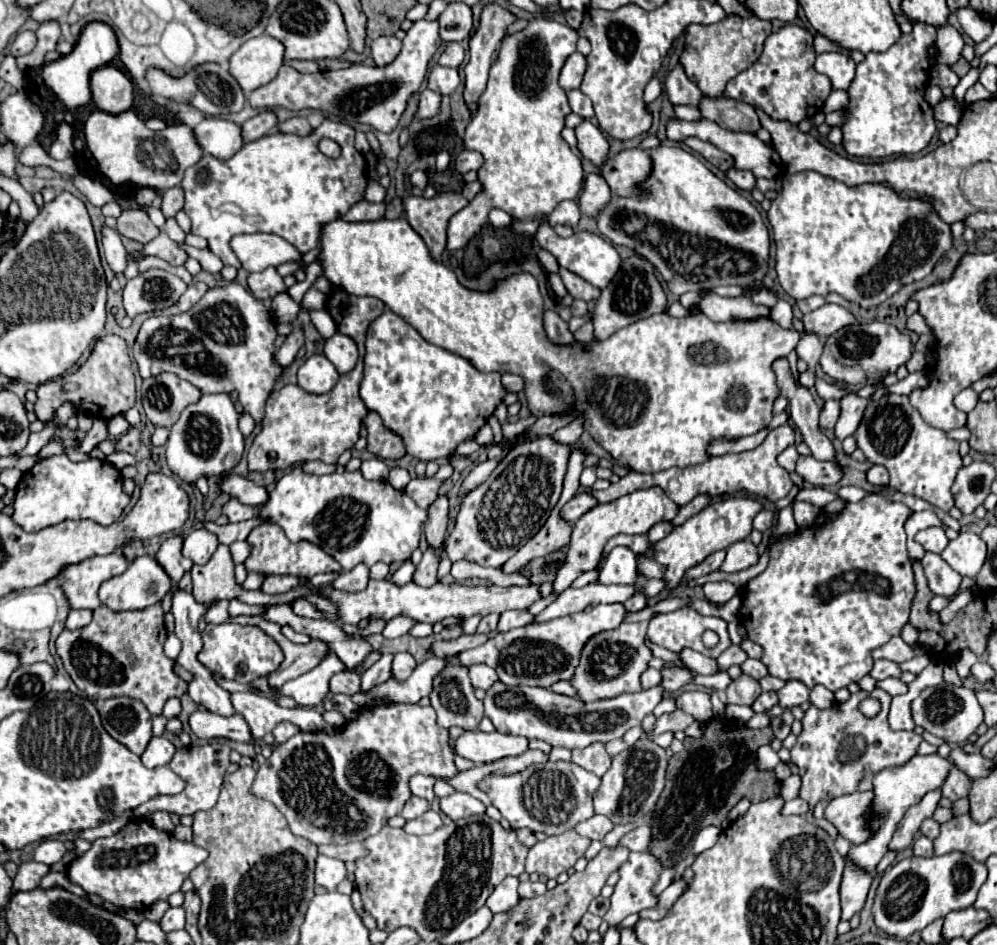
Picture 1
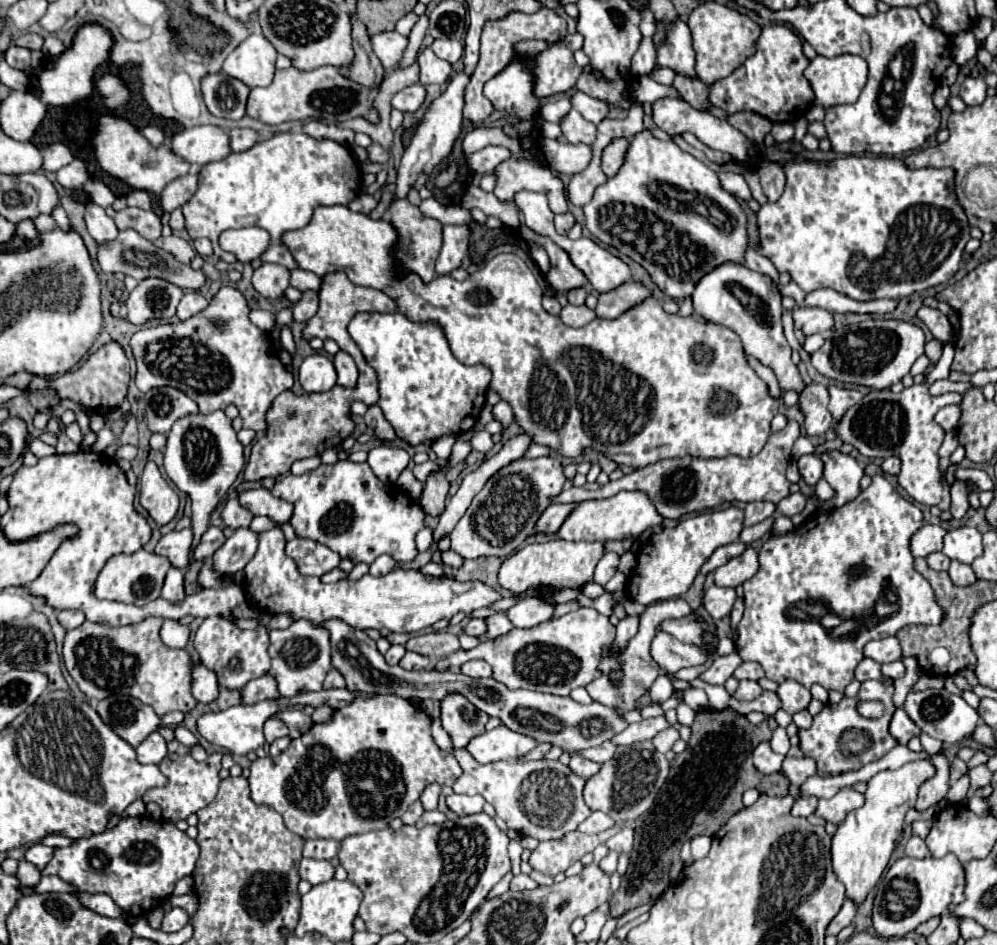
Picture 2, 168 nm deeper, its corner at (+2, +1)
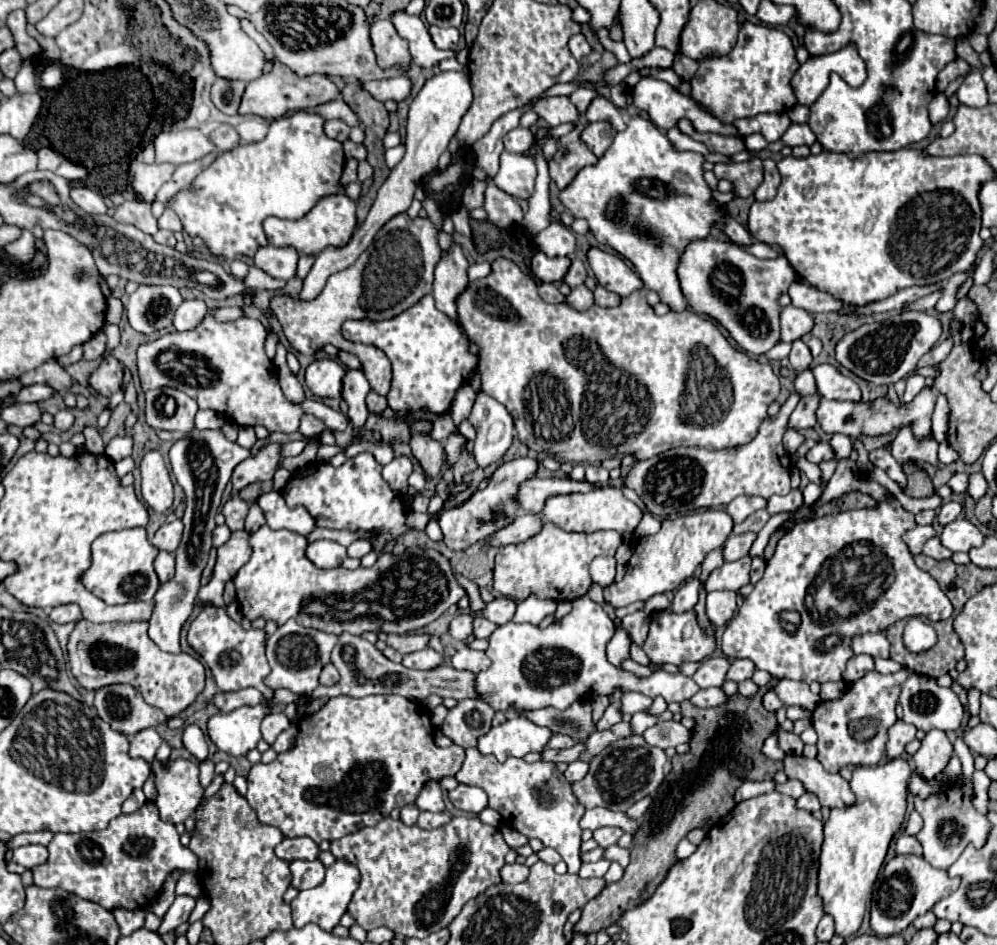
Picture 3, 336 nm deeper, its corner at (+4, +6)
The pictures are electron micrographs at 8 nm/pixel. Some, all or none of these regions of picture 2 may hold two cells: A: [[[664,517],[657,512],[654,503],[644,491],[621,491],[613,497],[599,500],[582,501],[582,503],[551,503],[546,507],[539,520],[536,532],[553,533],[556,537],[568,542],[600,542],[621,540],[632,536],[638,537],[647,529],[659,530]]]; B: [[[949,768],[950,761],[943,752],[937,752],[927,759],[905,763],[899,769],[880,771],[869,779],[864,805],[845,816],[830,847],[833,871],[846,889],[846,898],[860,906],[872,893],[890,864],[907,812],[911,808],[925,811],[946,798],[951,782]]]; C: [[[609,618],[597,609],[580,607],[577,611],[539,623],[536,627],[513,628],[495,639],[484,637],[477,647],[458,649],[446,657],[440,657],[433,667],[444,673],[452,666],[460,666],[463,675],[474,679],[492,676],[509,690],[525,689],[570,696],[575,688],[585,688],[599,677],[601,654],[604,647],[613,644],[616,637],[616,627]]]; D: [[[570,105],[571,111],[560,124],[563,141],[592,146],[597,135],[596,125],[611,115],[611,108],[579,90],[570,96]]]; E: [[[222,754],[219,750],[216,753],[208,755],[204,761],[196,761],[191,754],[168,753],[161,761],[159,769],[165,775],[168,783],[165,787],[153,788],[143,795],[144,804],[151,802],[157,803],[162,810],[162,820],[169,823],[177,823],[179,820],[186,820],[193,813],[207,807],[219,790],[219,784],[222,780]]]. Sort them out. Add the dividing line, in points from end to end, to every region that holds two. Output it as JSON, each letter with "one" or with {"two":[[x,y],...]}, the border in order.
{"A":{"two":[[578,503],[562,522],[556,534]]},"B":{"two":[[929,758],[928,760],[934,770],[933,775],[918,789],[914,802],[915,807]]},"C":{"two":[[459,665],[466,660],[481,659],[488,664],[492,675]]},"D":{"two":[[572,109],[574,108],[595,125]]},"E":"one"}

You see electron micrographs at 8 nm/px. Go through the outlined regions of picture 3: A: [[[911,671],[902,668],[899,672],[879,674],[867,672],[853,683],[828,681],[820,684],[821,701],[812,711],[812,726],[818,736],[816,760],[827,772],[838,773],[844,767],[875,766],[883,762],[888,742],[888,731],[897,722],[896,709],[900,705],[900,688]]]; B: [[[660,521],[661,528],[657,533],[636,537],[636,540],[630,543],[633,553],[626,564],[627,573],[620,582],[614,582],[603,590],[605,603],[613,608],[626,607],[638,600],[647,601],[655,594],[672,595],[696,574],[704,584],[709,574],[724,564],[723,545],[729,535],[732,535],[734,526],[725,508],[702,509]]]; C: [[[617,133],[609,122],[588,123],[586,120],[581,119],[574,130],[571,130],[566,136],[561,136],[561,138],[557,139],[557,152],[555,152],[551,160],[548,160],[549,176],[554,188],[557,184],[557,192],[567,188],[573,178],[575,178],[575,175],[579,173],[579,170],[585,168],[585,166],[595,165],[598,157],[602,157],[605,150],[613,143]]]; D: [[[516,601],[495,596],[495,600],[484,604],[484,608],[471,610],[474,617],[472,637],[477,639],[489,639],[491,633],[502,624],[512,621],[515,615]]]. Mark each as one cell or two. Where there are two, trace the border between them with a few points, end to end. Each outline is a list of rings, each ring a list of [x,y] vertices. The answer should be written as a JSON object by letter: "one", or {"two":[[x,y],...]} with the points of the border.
{"A":{"two":[[849,684],[840,697],[822,701]]},"B":{"two":[[722,546],[720,545],[712,549],[706,555],[699,566],[698,573]]},"C":{"two":[[587,122],[581,129],[579,136],[597,157]]},"D":{"two":[[474,617],[483,616],[498,626]]}}

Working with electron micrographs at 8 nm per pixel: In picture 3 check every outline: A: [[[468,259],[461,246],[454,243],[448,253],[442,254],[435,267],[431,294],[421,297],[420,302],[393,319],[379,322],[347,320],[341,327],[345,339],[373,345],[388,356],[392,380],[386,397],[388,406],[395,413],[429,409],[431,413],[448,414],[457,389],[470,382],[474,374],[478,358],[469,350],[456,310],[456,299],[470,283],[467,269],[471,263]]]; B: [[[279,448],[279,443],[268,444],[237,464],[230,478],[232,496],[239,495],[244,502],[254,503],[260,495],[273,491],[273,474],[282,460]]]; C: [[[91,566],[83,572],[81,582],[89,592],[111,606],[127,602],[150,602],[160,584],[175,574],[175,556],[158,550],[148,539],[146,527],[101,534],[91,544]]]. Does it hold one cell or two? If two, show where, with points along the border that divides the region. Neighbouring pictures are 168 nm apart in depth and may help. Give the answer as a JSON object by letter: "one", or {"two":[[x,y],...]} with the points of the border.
{"A":{"two":[[431,294],[434,305],[459,325]]},"B":{"two":[[271,481],[264,480],[249,483],[238,492],[239,494]]},"C":{"two":[[160,551],[152,564],[160,583]]}}

